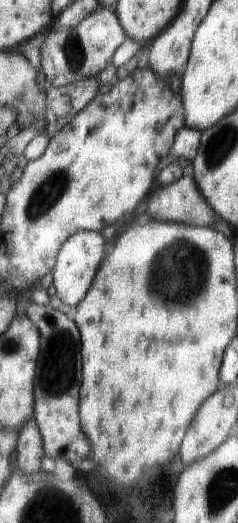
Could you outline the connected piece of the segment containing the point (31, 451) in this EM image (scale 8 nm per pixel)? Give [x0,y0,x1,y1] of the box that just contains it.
[16,417,47,474]

